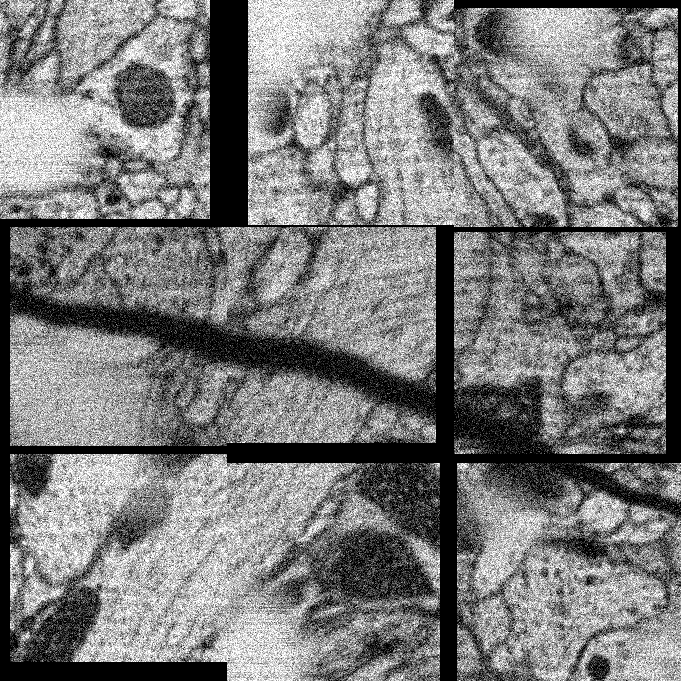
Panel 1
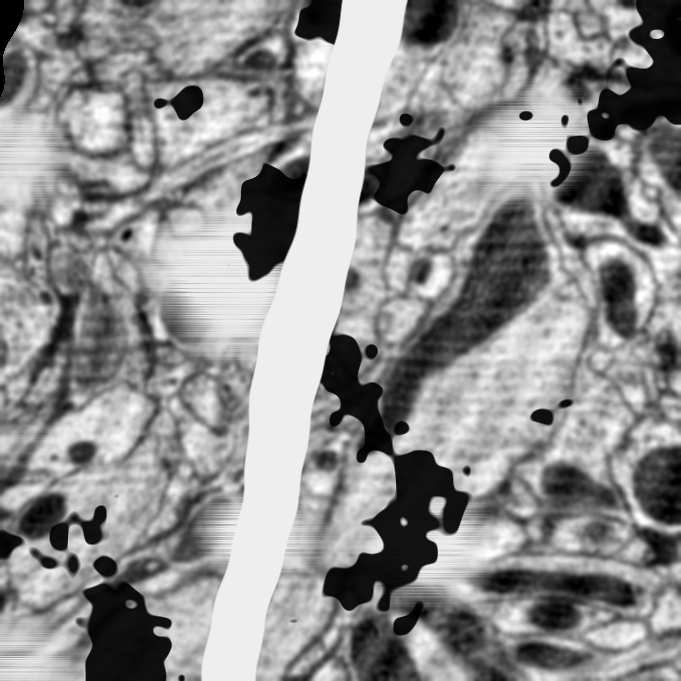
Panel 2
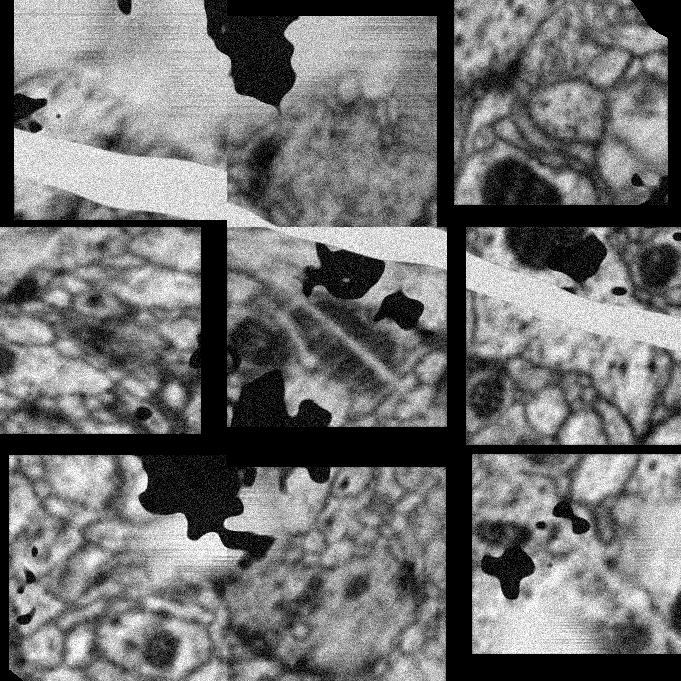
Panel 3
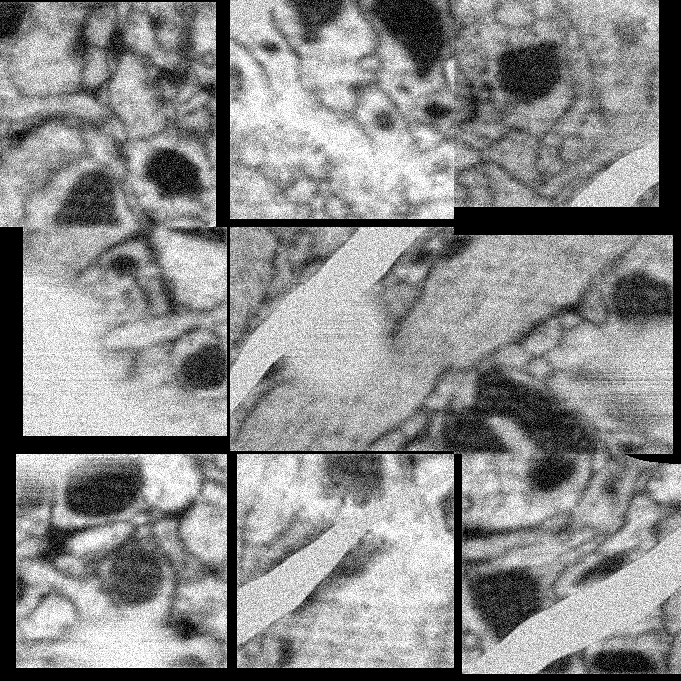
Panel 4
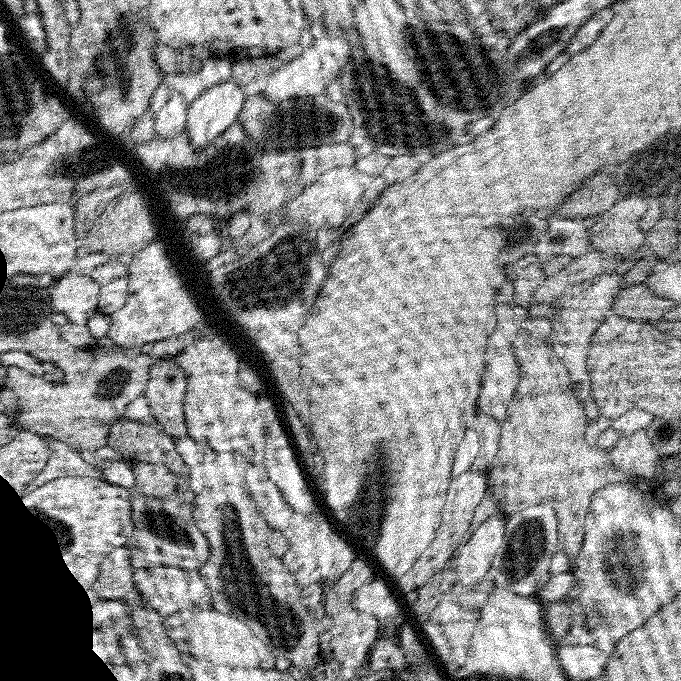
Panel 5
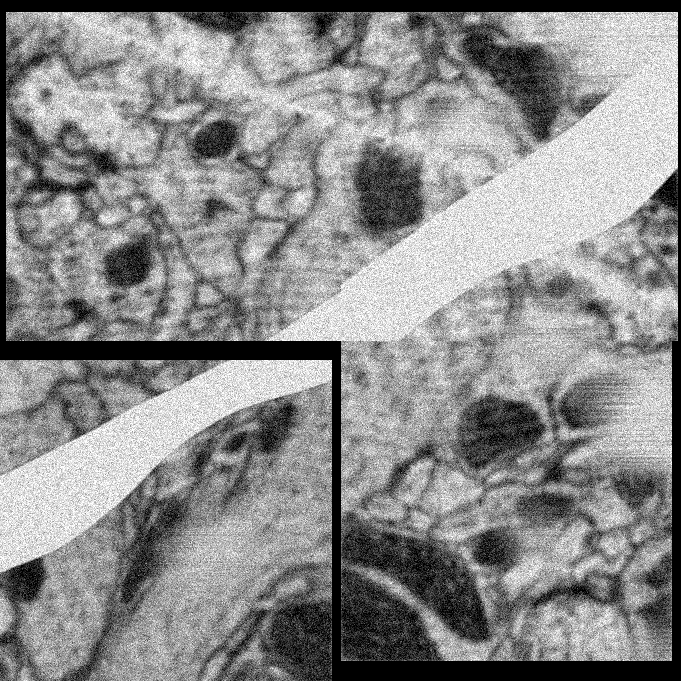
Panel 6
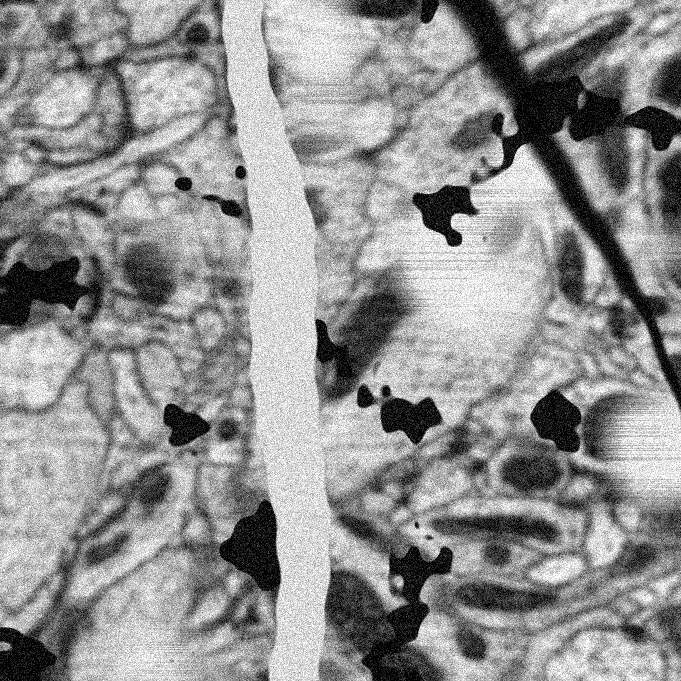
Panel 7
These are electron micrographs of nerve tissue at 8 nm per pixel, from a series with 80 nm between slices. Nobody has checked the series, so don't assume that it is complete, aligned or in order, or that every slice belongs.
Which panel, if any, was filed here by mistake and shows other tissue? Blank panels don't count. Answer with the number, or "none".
3

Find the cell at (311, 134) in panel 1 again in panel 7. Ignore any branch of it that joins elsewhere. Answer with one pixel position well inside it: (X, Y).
(369, 123)

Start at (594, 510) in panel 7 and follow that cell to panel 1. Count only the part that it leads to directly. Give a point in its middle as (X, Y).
(604, 511)

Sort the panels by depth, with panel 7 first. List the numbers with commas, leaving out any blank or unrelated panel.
7, 2, 4, 6, 5, 1

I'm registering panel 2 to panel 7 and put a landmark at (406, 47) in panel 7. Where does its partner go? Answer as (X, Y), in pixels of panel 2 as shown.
(442, 71)

